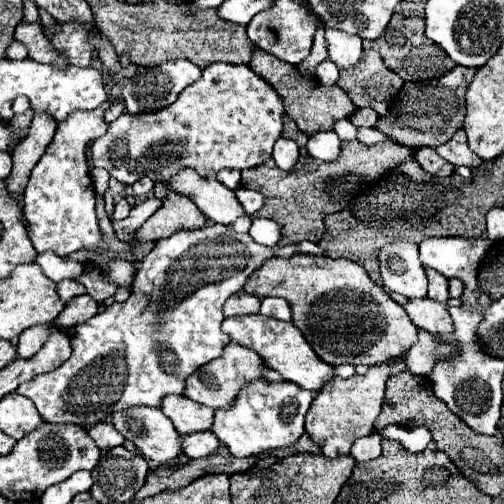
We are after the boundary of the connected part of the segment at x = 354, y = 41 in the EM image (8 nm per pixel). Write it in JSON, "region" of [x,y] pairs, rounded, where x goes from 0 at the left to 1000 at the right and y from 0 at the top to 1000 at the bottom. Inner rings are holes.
{"region":[[[647,58],[651,117],[671,137],[694,137],[718,113],[718,77],[710,69],[690,69],[683,62]]]}

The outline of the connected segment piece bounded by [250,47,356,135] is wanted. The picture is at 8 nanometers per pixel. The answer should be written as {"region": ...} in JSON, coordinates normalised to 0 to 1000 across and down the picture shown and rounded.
{"region":[[[504,97],[500,105],[500,121],[496,121],[496,137],[504,145],[512,145],[520,157],[528,157],[548,185],[560,192],[563,212],[567,212],[567,228],[591,248],[595,260],[603,260],[607,268],[623,268],[631,260],[659,260],[663,244],[671,236],[690,236],[702,220],[706,208],[694,200],[694,192],[667,169],[659,173],[643,173],[639,165],[631,165],[627,157],[603,157],[587,133],[556,121],[552,113],[540,113],[536,105],[524,105],[520,97]]]}

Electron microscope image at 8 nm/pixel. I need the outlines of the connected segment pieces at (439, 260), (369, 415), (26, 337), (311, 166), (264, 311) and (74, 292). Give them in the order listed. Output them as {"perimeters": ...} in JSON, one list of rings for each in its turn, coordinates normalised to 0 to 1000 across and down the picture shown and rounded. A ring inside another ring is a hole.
{"perimeters":[[[[853,470],[853,474],[841,474],[833,482],[833,518],[845,532],[857,532],[869,538],[869,542],[885,542],[889,550],[905,550],[913,558],[921,558],[925,565],[925,605],[937,605],[944,597],[944,526],[956,518],[964,494],[972,490],[972,474],[948,474],[948,478],[937,478],[937,474],[917,474],[917,470]]],[[[790,712],[734,728],[722,748],[718,744],[698,744],[694,752],[667,748],[619,796],[607,819],[607,859],[639,891],[647,907],[663,911],[671,903],[690,903],[698,879],[710,867],[734,863],[742,855],[742,835],[750,831],[762,800],[762,772],[766,752],[774,748],[774,724],[786,716]]],[[[67,645],[63,653],[52,653],[40,669],[36,669],[36,708],[56,712],[63,704],[71,704],[79,696],[79,688],[91,681],[91,673],[99,669],[107,653],[103,645]]],[[[714,280],[679,284],[675,312],[659,323],[623,315],[623,312],[595,312],[579,343],[563,343],[548,331],[540,315],[532,315],[524,327],[512,327],[504,335],[480,339],[480,371],[504,375],[524,387],[524,411],[504,423],[508,431],[540,435],[556,446],[556,478],[552,486],[575,486],[595,478],[619,478],[631,482],[643,462],[643,431],[667,419],[683,415],[683,399],[702,395],[706,383],[726,375],[738,359],[754,355],[770,335],[798,323],[817,300],[786,280],[766,280],[750,288],[722,288]]],[[[528,589],[528,593],[520,593],[516,625],[544,629],[552,637],[575,637],[579,633],[579,617],[575,617],[571,597],[556,593],[556,589]]],[[[127,554],[127,558],[115,562],[115,585],[119,585],[119,593],[127,601],[135,601],[139,593],[147,593],[155,585],[167,585],[167,581],[171,581],[167,565],[155,562],[155,558],[147,558],[147,554]]]]}

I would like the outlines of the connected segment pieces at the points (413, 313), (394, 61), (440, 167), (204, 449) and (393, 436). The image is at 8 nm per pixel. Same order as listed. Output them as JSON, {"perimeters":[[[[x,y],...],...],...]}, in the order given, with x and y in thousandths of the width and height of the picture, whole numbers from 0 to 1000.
{"perimeters":[[[[845,589],[845,593],[806,597],[798,609],[829,653],[841,653],[841,657],[865,665],[873,677],[893,677],[901,645],[897,645],[897,629],[881,605]]],[[[782,26],[762,73],[754,73],[746,81],[722,81],[722,97],[746,97],[758,109],[766,133],[774,133],[782,145],[790,145],[802,161],[865,157],[865,153],[889,145],[897,133],[905,133],[905,125],[881,105],[881,97],[873,97],[861,81],[853,81],[841,69],[837,34],[802,34],[802,30]]],[[[837,292],[821,300],[821,315],[833,323],[833,331],[865,351],[889,351],[901,339],[901,327],[893,327],[889,319],[881,319],[861,296],[853,292]]],[[[397,855],[397,859],[377,859],[361,867],[361,895],[377,911],[389,907],[413,907],[433,891],[437,875],[425,867],[421,855]]],[[[770,843],[770,847],[762,847],[762,851],[750,855],[750,859],[758,863],[758,871],[786,875],[786,879],[802,883],[813,899],[837,895],[837,891],[857,875],[853,855],[841,851],[841,845],[802,851],[802,847],[790,847],[790,843]]]]}

